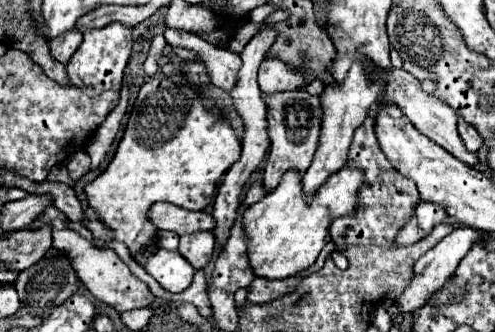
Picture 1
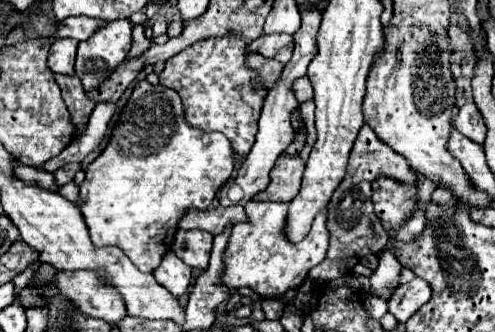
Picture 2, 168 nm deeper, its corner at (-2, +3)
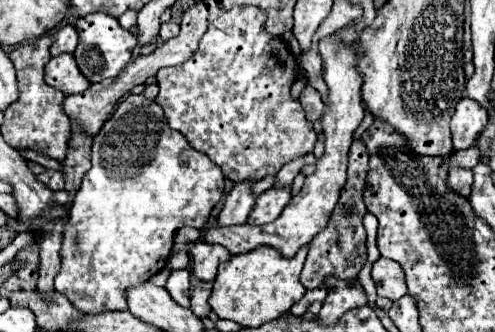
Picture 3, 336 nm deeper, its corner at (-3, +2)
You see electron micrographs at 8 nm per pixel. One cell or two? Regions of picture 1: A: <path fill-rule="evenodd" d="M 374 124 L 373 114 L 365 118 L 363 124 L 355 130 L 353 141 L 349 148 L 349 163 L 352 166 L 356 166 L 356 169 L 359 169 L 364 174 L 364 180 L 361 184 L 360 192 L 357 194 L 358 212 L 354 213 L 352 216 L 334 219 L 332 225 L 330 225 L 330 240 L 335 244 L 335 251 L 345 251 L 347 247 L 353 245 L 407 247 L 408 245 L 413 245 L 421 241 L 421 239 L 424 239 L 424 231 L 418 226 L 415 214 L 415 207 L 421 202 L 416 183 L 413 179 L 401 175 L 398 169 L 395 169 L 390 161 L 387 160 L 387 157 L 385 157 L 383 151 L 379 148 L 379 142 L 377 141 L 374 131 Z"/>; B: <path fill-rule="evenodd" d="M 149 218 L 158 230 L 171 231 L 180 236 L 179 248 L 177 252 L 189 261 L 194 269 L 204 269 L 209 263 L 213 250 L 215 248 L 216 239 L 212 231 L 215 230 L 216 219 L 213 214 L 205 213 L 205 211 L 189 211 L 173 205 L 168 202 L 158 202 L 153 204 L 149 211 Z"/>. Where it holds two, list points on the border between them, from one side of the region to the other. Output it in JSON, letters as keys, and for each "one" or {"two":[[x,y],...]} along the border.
{"A":{"two":[[414,212],[395,235],[393,245]]},"B":{"two":[[211,231],[196,230],[180,236]]}}

